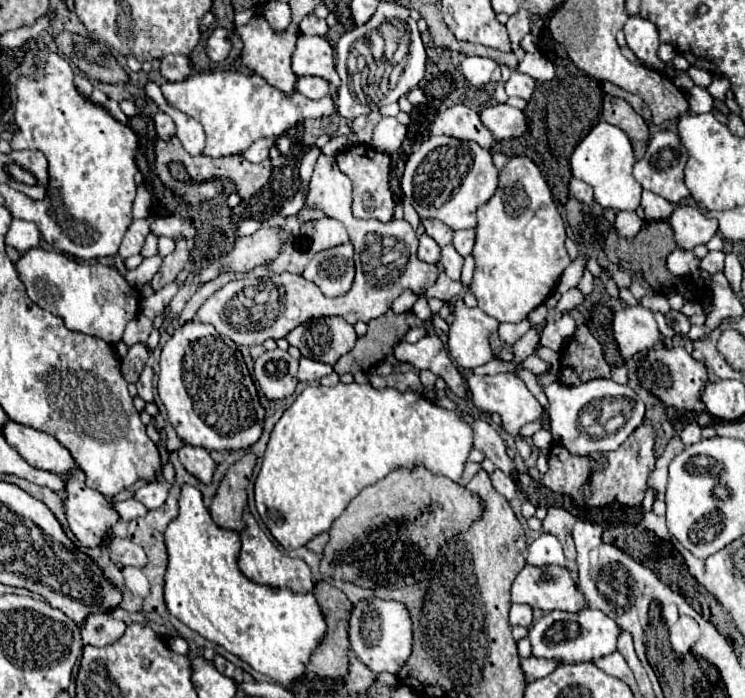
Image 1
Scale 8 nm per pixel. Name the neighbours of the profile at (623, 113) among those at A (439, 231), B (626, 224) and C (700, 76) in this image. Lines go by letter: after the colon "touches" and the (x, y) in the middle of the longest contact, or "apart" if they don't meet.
A: apart
B: apart
C: apart

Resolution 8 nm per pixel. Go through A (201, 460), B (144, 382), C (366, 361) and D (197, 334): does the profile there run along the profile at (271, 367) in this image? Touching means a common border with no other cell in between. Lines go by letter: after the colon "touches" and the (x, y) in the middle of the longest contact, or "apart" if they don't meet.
A: apart
B: apart
C: apart
D: touches (254, 381)

